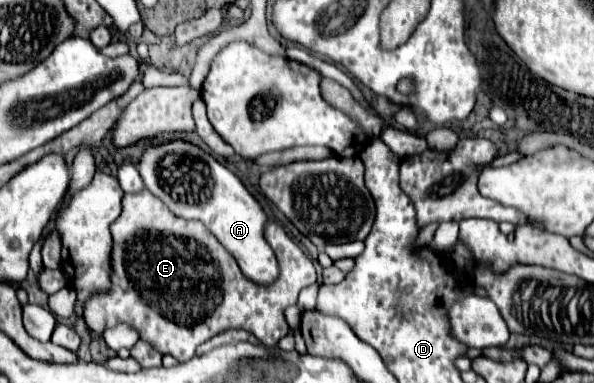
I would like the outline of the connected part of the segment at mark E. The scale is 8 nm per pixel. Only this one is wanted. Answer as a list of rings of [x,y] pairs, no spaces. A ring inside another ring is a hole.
[[[147,189],[143,193],[127,193],[123,197],[123,211],[111,225],[111,235],[115,243],[111,255],[113,287],[107,295],[93,295],[87,301],[83,315],[87,327],[101,335],[105,329],[125,323],[139,333],[141,341],[149,343],[161,353],[173,355],[181,363],[191,359],[201,343],[227,329],[245,329],[253,333],[265,347],[277,347],[279,339],[289,333],[289,325],[283,315],[285,307],[295,305],[299,291],[317,281],[315,267],[307,255],[286,231],[269,221],[265,227],[265,237],[277,255],[281,275],[271,287],[251,283],[245,279],[231,253],[227,253],[227,249],[215,241],[201,221],[185,221],[175,217],[167,205],[163,205],[163,201],[159,201],[155,195],[147,193]]]

